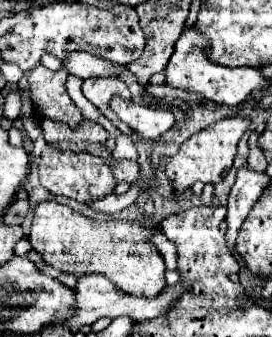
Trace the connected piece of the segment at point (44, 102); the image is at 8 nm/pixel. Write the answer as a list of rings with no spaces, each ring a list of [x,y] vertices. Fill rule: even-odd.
[[[39,64],[35,66],[35,70],[29,72],[27,80],[29,80],[35,114],[39,118],[63,122],[71,128],[77,128],[85,120],[65,90],[67,70],[61,68],[57,72],[51,72]]]

